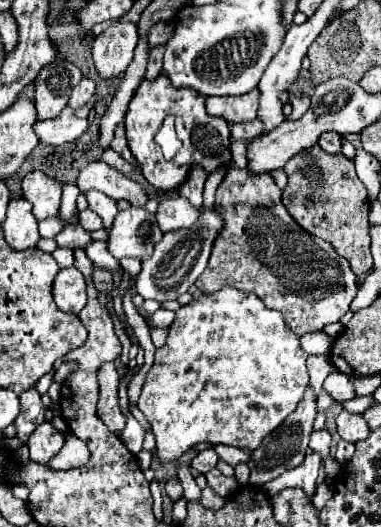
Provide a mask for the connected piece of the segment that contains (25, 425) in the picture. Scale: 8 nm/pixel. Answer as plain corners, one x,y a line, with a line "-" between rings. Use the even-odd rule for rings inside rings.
32,387
30,391
24,391
20,395
20,415
16,419
16,439
26,445
28,437
34,433
34,429
38,425
42,425
46,421
46,409
40,401
38,391

